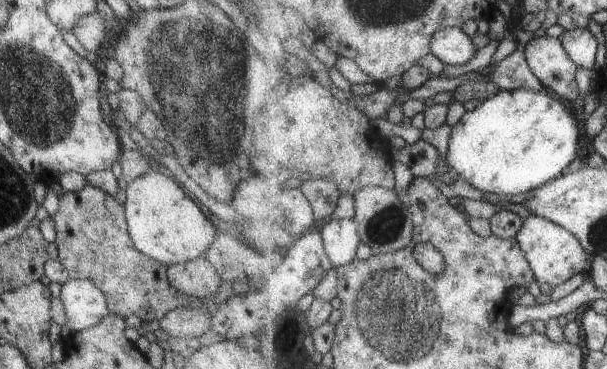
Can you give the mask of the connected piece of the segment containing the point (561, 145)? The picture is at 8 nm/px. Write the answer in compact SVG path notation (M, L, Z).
M542 86L538 92L504 89L498 96L485 100L481 106L466 112L462 120L452 127L445 162L451 172L455 173L455 178L465 180L484 194L516 196L548 184L560 176L562 170L566 170L566 166L578 156L582 136L580 129L570 102L562 99L550 88Z

